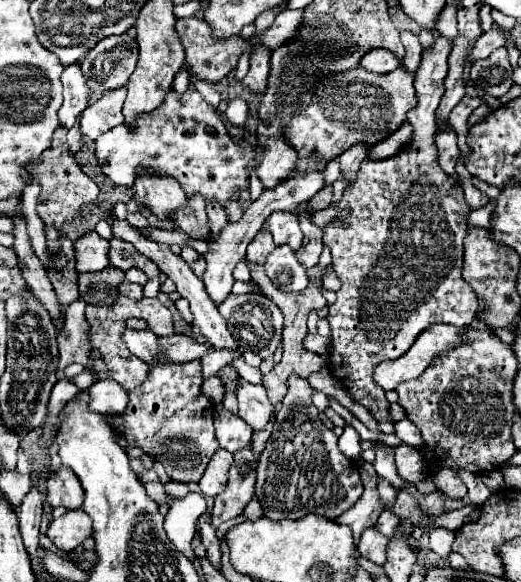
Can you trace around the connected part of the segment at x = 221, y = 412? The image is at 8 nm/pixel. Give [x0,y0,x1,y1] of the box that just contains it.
[214,406,252,454]

